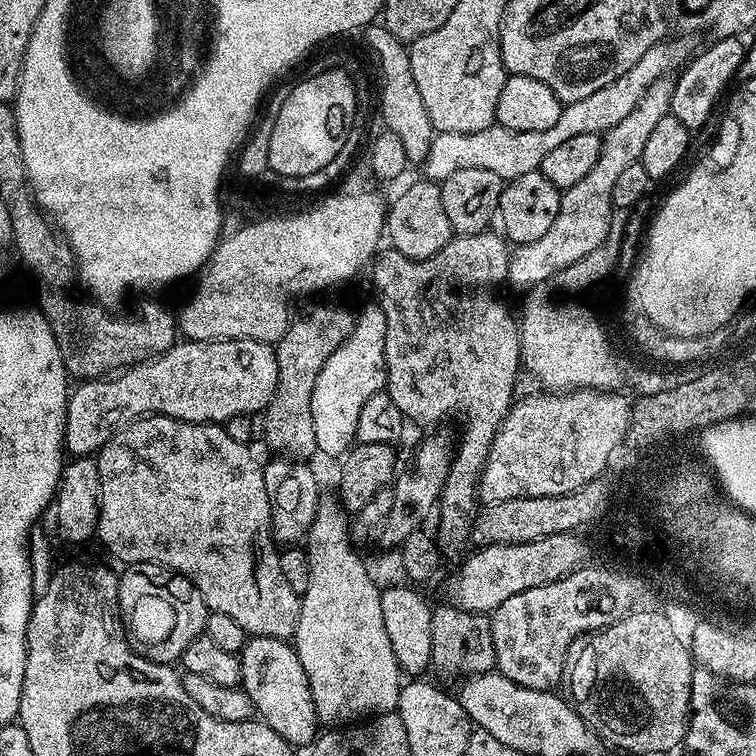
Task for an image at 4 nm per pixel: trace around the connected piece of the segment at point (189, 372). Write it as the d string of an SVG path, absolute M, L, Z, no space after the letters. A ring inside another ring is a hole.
M189 340L173 344L169 352L162 353L161 356L152 356L142 364L133 364L131 368L125 368L119 374L111 378L85 380L77 383L71 389L68 397L68 417L64 427L64 447L69 457L92 456L99 453L107 440L112 439L125 424L131 424L134 420L139 420L145 416L169 416L175 420L185 420L195 424L206 424L209 422L227 422L234 416L246 416L249 414L263 413L272 400L274 390L278 386L278 358L273 345L263 344L261 340Z

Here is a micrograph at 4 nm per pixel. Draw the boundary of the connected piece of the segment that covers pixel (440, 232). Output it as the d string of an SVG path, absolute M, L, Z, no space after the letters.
M419 178L409 186L405 192L396 196L396 201L389 203L386 208L386 240L393 248L397 248L406 258L425 260L446 242L453 238L453 230L450 226L450 218L446 218L446 209L442 207L442 194L440 184L435 180Z

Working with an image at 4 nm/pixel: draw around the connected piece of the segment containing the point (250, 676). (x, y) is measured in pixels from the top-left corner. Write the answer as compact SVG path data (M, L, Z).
M254 636L239 653L242 687L250 698L255 715L280 735L287 744L311 745L318 735L316 707L302 662L289 641Z

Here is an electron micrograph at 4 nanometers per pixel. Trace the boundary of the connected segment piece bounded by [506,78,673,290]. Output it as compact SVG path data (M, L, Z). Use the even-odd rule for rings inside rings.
M668 78L654 81L646 90L644 97L638 102L638 106L634 110L630 110L630 114L626 114L626 118L622 118L622 122L618 122L618 126L614 126L603 133L600 157L598 162L594 162L590 174L586 174L582 178L582 182L574 182L574 186L563 189L560 198L560 213L558 218L554 218L554 226L550 226L550 230L546 230L546 234L542 234L542 238L538 238L529 244L519 245L509 255L507 283L512 283L516 288L524 288L523 290L531 290L537 286L547 285L549 283L547 280L551 276L559 277L564 269L569 268L571 264L578 263L582 258L586 258L586 254L598 250L598 246L604 244L604 239L607 238L608 232L612 229L614 223L614 217L612 217L614 215L612 207L614 181L621 176L622 170L626 170L626 166L639 161L642 146L646 146L646 138L650 138L650 134L658 121L669 115L672 107L672 85L673 81Z

